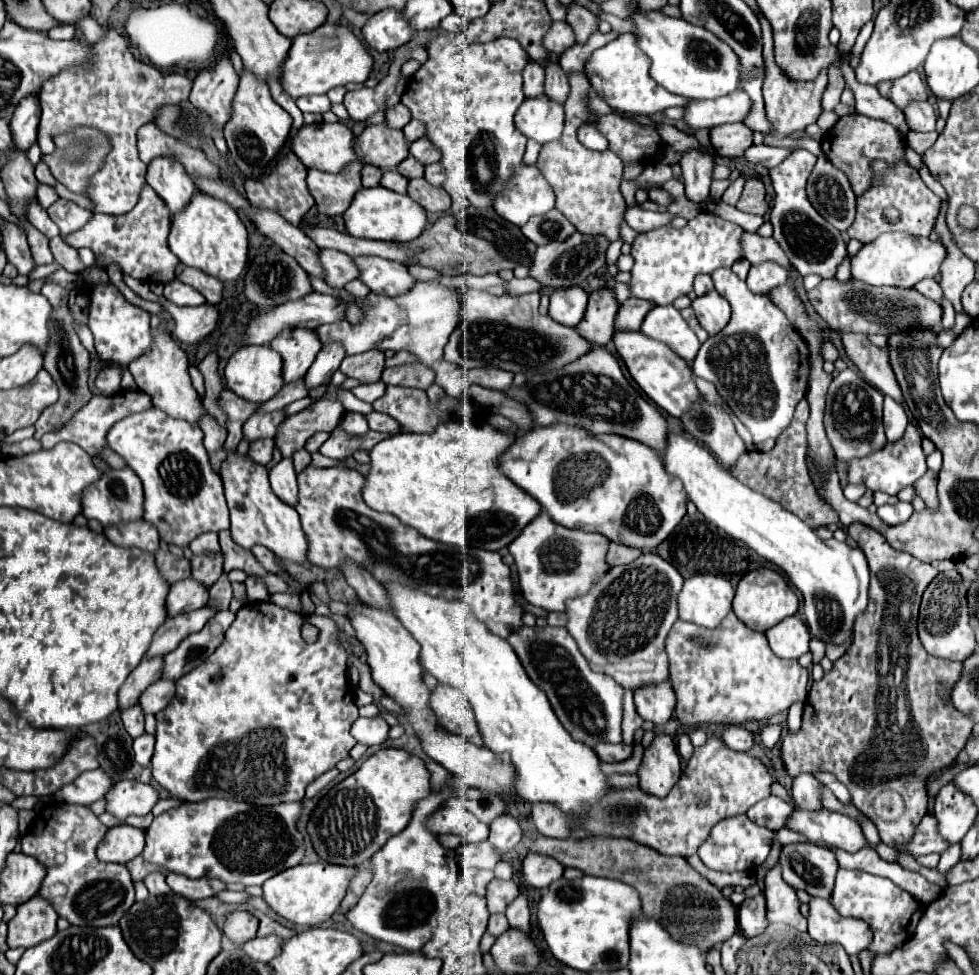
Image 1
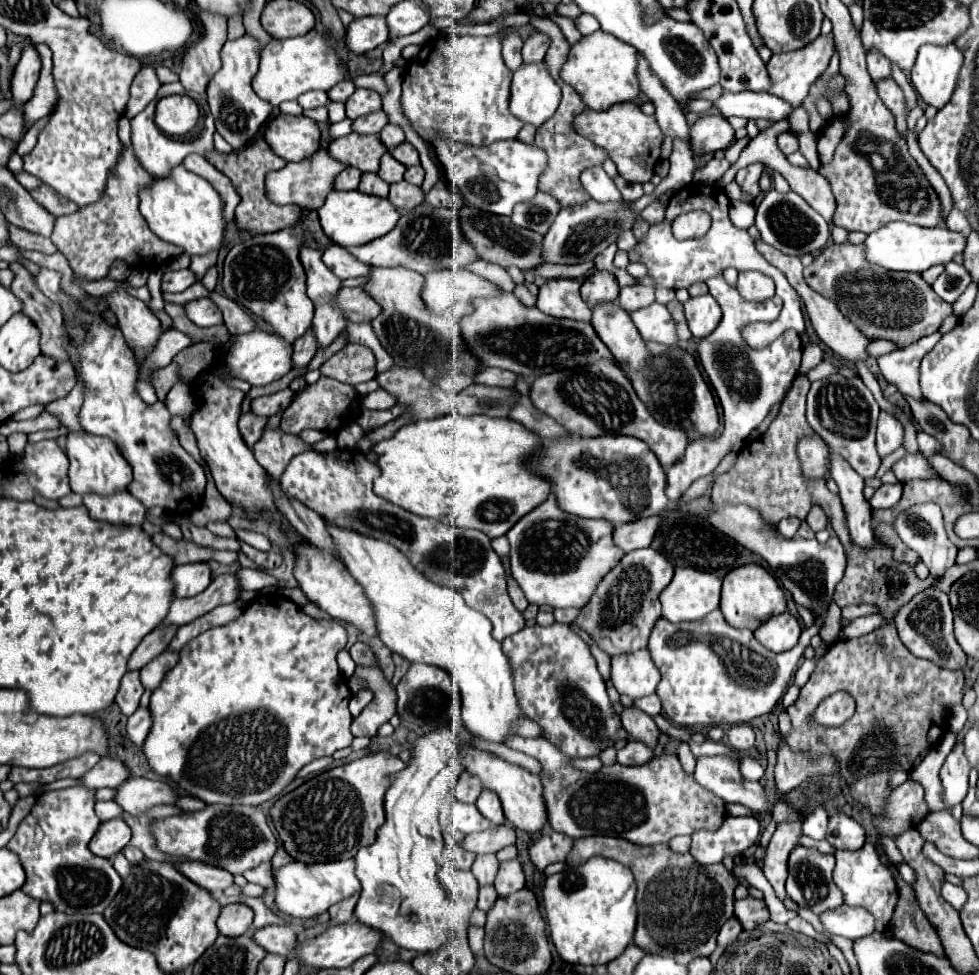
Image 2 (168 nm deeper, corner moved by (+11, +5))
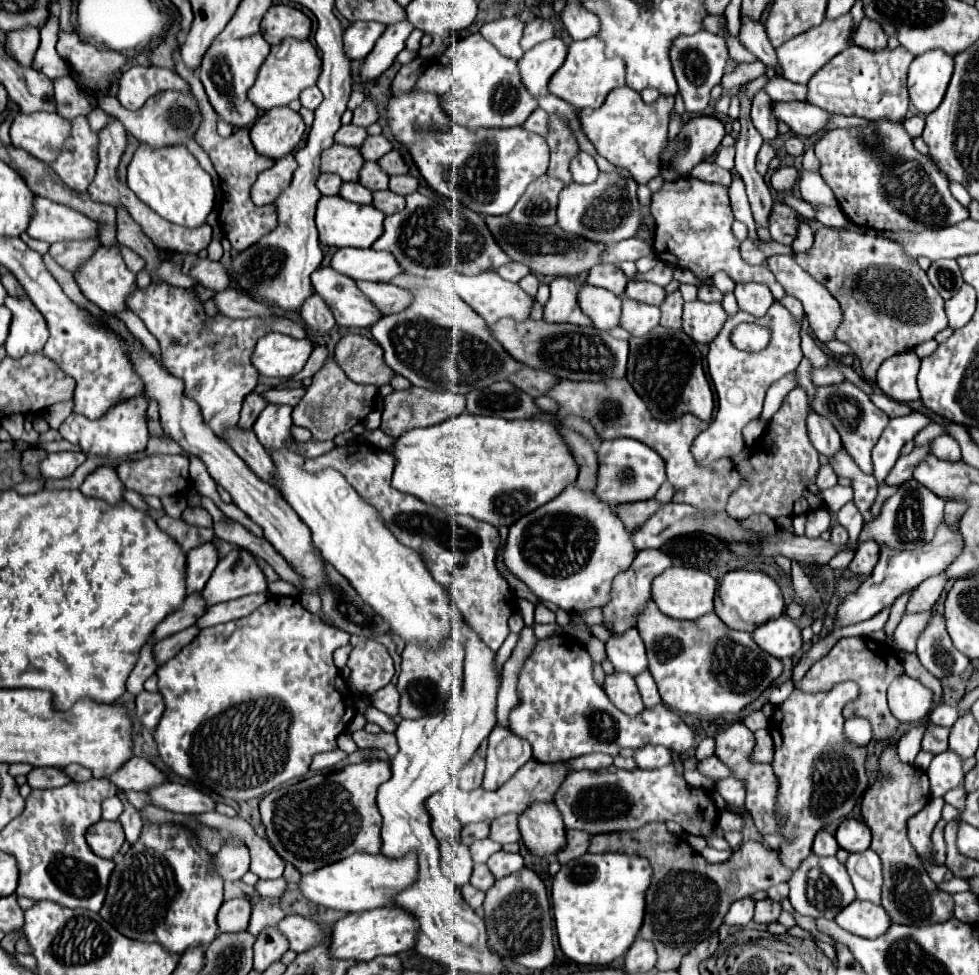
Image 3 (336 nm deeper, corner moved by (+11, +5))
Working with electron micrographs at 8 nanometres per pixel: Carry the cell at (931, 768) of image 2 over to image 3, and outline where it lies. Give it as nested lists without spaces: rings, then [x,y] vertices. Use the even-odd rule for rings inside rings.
[[[930,799],[928,805],[908,821],[908,839],[912,841],[912,847],[916,849],[916,853],[928,863],[932,863],[930,835],[934,825],[942,817],[942,805],[944,805],[944,799]]]

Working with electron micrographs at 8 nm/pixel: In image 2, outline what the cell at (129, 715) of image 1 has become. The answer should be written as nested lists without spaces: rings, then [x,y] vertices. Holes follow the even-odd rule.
[[[138,671],[126,673],[122,677],[122,683],[120,683],[120,689],[118,689],[118,695],[116,695],[116,705],[120,707],[122,715],[130,717],[138,709],[142,693],[144,693],[144,687],[138,679]]]

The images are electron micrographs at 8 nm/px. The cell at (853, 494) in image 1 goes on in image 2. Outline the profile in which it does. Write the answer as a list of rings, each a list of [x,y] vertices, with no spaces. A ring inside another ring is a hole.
[[[834,373],[826,379],[814,381],[808,391],[808,425],[826,441],[830,451],[844,457],[844,461],[848,461],[862,479],[872,479],[880,467],[880,455],[876,453],[878,413],[880,407],[860,377],[844,377]]]

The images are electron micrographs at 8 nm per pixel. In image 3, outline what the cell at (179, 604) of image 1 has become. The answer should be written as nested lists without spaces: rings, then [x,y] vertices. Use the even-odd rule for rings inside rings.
[[[198,545],[196,549],[188,551],[188,567],[186,567],[188,593],[204,589],[216,563],[218,563],[218,551],[214,545]]]

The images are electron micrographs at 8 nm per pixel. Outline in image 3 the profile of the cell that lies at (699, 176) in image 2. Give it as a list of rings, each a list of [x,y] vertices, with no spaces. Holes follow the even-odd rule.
[[[722,147],[716,155],[716,163],[724,169],[732,169],[734,167],[734,147]]]

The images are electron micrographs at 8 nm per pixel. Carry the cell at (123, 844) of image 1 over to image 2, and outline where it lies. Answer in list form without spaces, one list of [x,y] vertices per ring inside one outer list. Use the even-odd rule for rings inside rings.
[[[118,817],[118,819],[110,819],[110,821],[100,823],[100,827],[88,847],[94,855],[110,859],[116,853],[120,853],[128,841],[130,841],[130,827]]]

